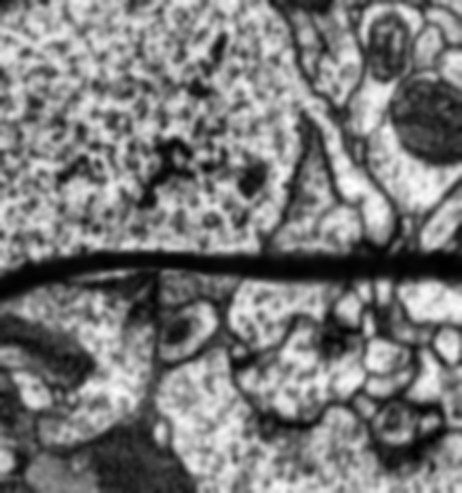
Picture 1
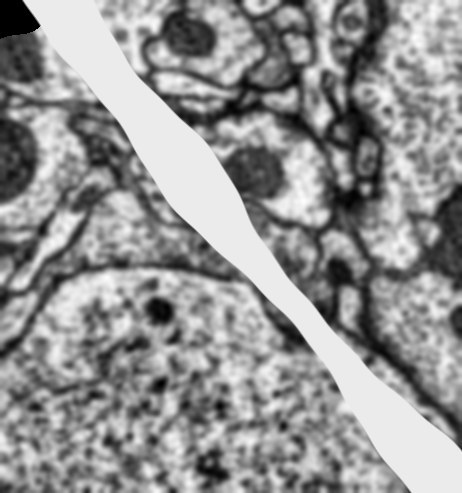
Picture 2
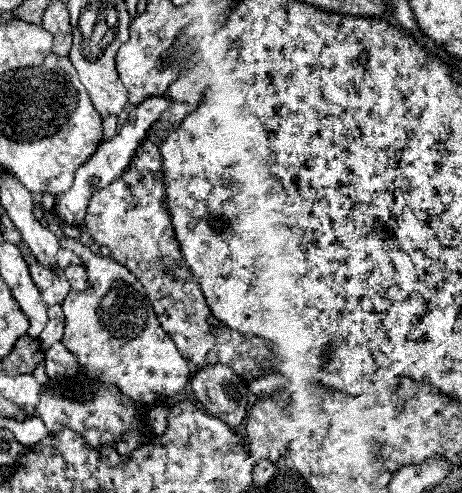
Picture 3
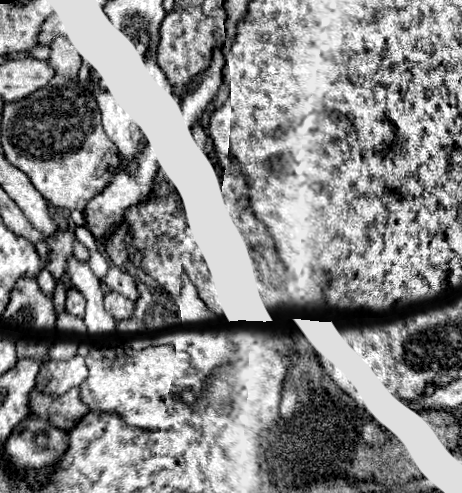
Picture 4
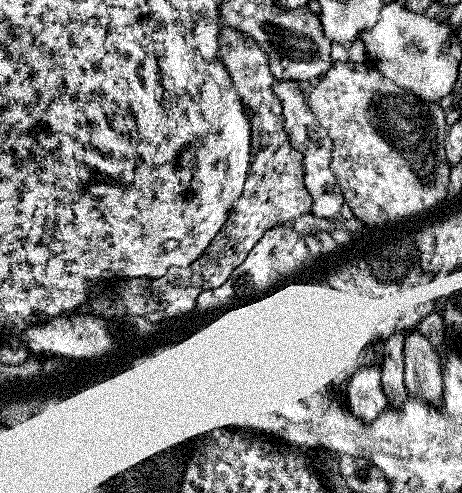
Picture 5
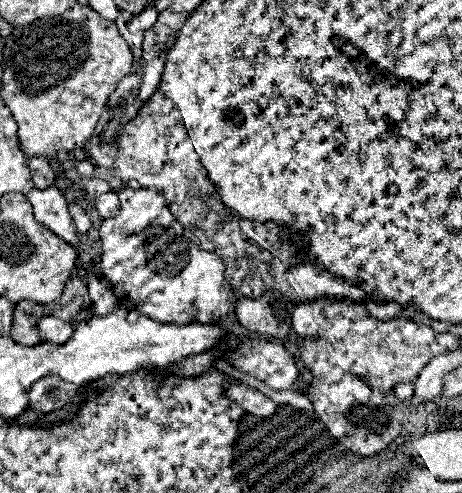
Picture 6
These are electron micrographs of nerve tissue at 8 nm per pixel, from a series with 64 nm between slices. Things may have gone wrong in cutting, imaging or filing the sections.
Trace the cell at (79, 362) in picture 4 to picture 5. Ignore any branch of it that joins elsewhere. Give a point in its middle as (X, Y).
(364, 396)

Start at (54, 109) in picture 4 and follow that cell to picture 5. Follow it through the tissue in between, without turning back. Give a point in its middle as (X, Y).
(389, 150)

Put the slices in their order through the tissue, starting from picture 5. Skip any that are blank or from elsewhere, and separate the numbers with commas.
5, 6, 2, 3, 1, 4

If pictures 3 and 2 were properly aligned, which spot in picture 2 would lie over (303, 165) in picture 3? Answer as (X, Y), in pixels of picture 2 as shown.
(135, 414)

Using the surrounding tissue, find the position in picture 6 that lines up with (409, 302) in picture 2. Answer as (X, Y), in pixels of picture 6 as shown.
(329, 370)

